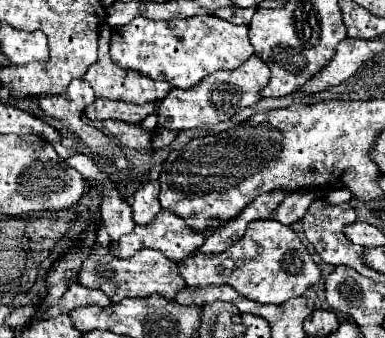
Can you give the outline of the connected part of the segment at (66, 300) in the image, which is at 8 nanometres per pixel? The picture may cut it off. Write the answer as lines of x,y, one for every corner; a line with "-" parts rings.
73,283
67,293
59,299
57,305
49,307
43,317
57,317
57,315
69,315
73,309
79,309
79,307
87,307
87,305
99,305
99,307
109,307
113,305
109,301
109,297
105,297
105,293
101,293
99,289
89,289
89,287
83,287
79,283

